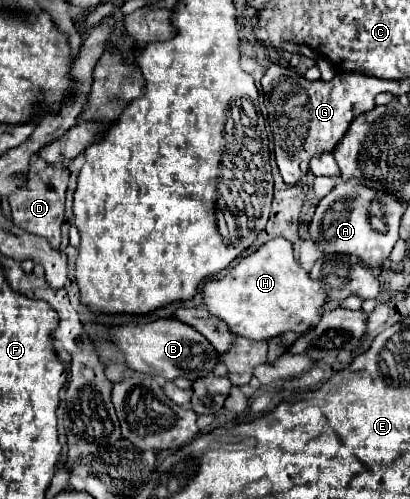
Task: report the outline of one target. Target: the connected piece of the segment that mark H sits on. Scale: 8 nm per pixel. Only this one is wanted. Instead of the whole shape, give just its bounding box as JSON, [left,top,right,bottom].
[203,237,327,341]

